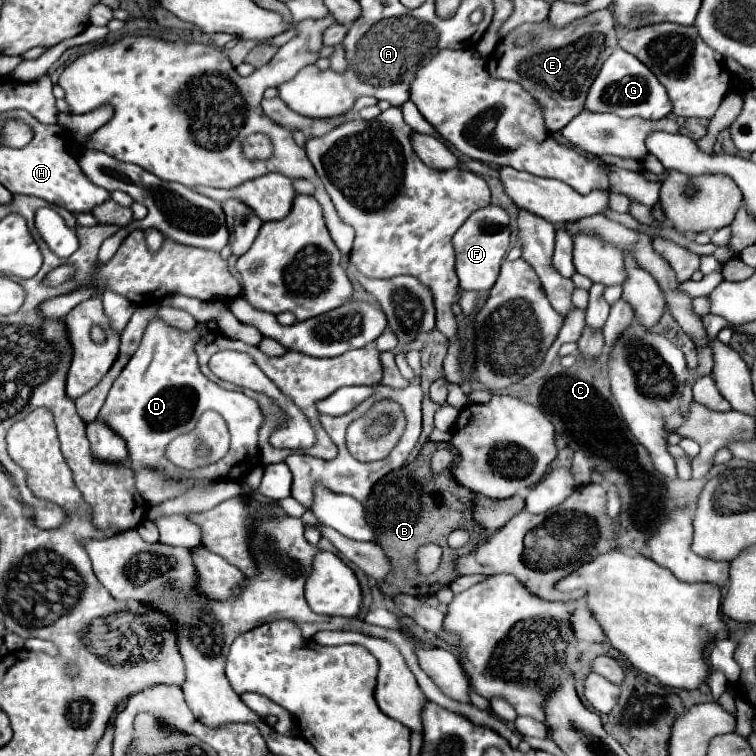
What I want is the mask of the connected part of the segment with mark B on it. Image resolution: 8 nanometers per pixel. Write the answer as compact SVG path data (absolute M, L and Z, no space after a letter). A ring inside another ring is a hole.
M428 442L420 454L420 458L400 470L394 470L390 472L388 476L384 476L372 490L370 498L364 502L366 506L366 514L368 514L368 524L374 526L374 530L378 532L378 544L384 548L384 552L388 554L390 562L392 562L392 574L384 580L384 588L382 584L380 586L380 592L386 594L386 596L396 596L396 594L410 594L410 596L420 596L420 598L430 598L434 596L440 588L452 584L452 580L456 580L460 574L456 572L456 558L472 552L476 546L480 546L484 542L484 534L482 534L482 528L474 522L474 502L472 502L472 492L468 488L464 488L462 484L456 482L456 478L452 478L450 474L444 474L444 476L438 476L432 472L430 468L430 456L434 452L434 442ZM458 528L466 528L470 532L470 544L462 550L450 550L452 554L446 558L446 552L444 552L444 560L440 562L438 570L430 576L424 576L420 574L418 570L418 564L416 564L416 552L420 546L424 544L438 544L442 548L446 548L446 538L450 532L458 530Z

